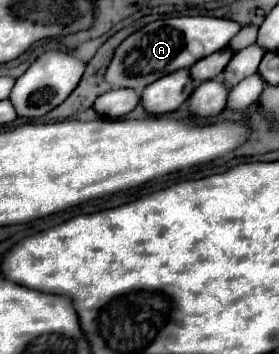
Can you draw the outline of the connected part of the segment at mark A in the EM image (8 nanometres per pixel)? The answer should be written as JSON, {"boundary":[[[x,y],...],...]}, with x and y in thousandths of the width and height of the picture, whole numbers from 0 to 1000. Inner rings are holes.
{"boundary":[[[649,45],[649,51],[599,51],[599,56],[563,56],[462,107],[448,107],[391,181],[391,198],[376,203],[376,232],[398,237],[405,254],[419,249],[477,249],[505,260],[520,243],[541,232],[649,198],[649,192],[685,192],[706,169],[785,147],[792,136],[821,130],[828,107],[864,85],[864,73],[835,56],[799,56],[799,51],[749,51],[749,45]]]}

